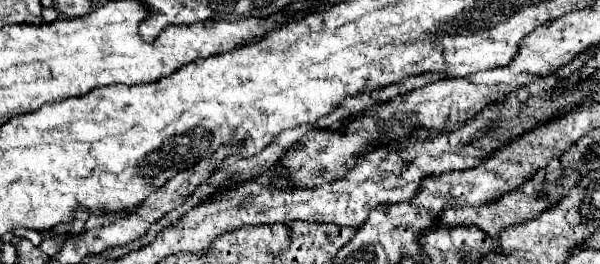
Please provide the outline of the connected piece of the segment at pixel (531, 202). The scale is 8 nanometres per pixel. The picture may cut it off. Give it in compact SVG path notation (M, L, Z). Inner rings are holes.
M538 170L532 180L522 184L522 188L502 196L494 204L486 204L486 208L446 208L446 212L442 212L438 224L440 226L476 226L482 232L486 232L490 238L498 240L502 230L506 230L514 224L524 224L528 220L534 220L552 206L552 202L548 200L548 196L544 192L544 174L546 174L546 170Z

